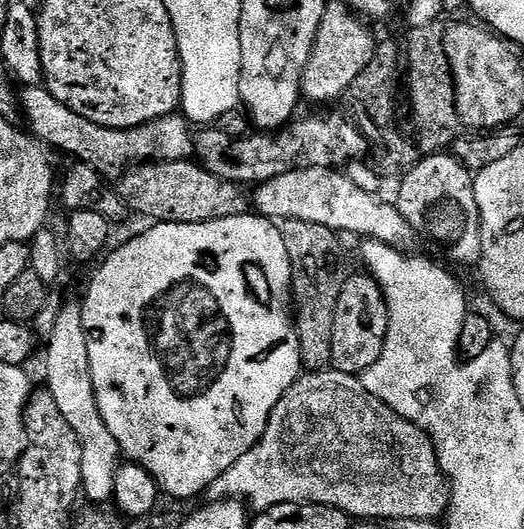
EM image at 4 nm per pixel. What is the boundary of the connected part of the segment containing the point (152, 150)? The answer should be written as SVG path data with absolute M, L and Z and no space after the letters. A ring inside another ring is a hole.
M44 87L23 88L20 93L20 109L23 114L26 112L26 121L32 129L30 131L39 142L45 143L51 150L54 148L67 153L74 157L70 159L75 162L93 165L99 171L125 171L147 161L184 161L194 157L192 129L181 115L152 119L131 129L100 127L76 115L76 111L64 107L64 103L57 101Z

